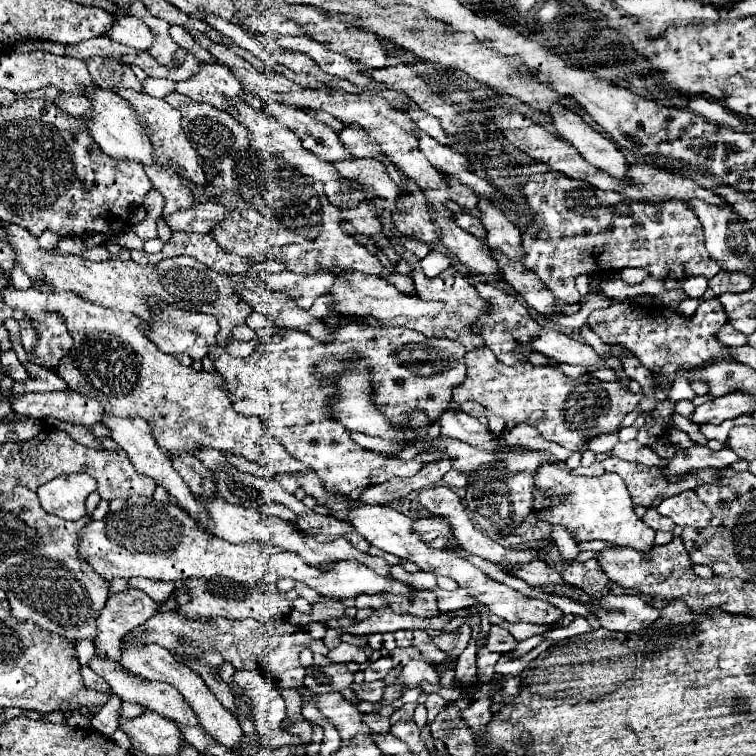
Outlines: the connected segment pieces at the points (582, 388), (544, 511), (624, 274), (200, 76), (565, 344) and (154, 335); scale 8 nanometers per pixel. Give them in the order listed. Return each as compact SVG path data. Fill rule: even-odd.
M488 347L474 349L464 357L466 379L464 383L460 383L460 387L454 387L454 403L460 405L464 401L478 401L490 413L506 419L506 427L502 433L514 429L520 423L526 423L538 429L544 439L578 453L584 453L586 445L594 437L618 431L622 419L642 399L642 393L634 395L620 383L604 383L594 377L574 383L570 377L566 377L558 369L552 369L550 365L536 367L530 363L522 363L516 367L506 367L494 357Z
M542 463L534 475L534 513L546 523L566 527L578 543L602 539L612 545L634 547L642 553L648 553L654 547L654 529L636 517L624 479L618 473L576 477L562 465Z
M624 269L624 271L620 271L620 277L626 283L642 283L642 281L648 279L648 271L644 271L644 269Z
M202 63L192 79L176 83L176 91L198 103L210 103L212 107L230 113L234 103L246 95L246 89L234 71L218 63Z
M542 329L538 337L532 339L532 345L538 353L554 357L558 363L570 363L570 365L584 365L584 367L596 367L606 365L606 359L600 357L590 345L558 333L550 329Z
M160 303L154 307L154 323L148 323L148 329L150 329L150 339L160 347L160 351L172 353L172 355L186 353L190 359L202 361L208 355L208 347L216 343L218 323L214 315L184 311L174 305Z

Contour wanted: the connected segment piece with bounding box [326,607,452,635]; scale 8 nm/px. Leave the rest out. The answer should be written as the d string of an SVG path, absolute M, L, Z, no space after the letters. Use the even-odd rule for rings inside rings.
M390 607L376 609L374 615L358 625L352 625L352 617L342 615L340 619L328 619L326 625L334 629L342 629L346 633L354 635L364 635L364 633L384 633L384 631L398 631L398 629L444 629L450 621L452 613L440 613L430 619L414 617L414 615L400 615L394 613Z

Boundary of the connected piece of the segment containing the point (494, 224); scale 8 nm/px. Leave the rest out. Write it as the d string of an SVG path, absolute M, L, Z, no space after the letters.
M480 197L478 209L482 211L480 219L488 231L486 243L492 251L500 251L508 255L508 259L516 259L516 263L524 261L524 249L520 243L520 229L508 221L508 217L488 199Z

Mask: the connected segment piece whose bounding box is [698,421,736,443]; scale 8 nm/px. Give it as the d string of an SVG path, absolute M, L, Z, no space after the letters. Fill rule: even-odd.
M724 421L722 425L708 425L708 423L704 423L704 425L698 425L698 427L700 427L700 433L702 433L706 439L716 439L716 441L720 441L720 443L726 443L728 431L730 431L734 425L736 425L736 421Z

